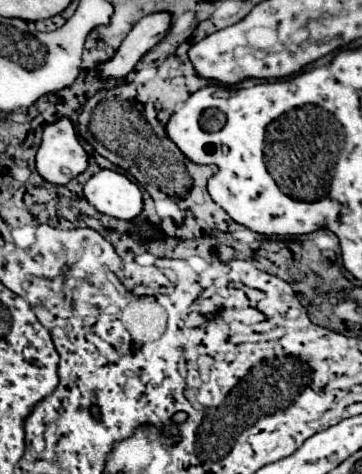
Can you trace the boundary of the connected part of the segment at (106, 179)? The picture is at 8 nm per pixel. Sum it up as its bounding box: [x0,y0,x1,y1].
[84,169,144,221]

